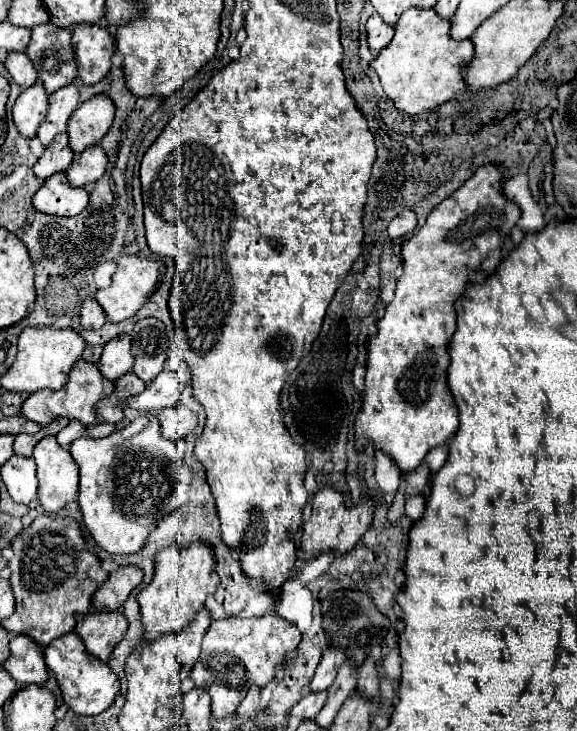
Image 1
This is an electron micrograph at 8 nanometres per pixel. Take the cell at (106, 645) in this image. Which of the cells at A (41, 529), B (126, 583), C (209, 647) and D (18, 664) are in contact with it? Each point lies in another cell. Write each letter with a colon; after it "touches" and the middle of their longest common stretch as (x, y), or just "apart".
A: touches (79, 613)
B: touches (106, 611)
C: apart
D: apart

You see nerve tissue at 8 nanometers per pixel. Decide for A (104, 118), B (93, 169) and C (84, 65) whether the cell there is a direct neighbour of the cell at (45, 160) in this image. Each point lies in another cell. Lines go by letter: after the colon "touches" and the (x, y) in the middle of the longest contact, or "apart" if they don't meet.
A: touches (68, 144)
B: touches (70, 163)
C: apart

